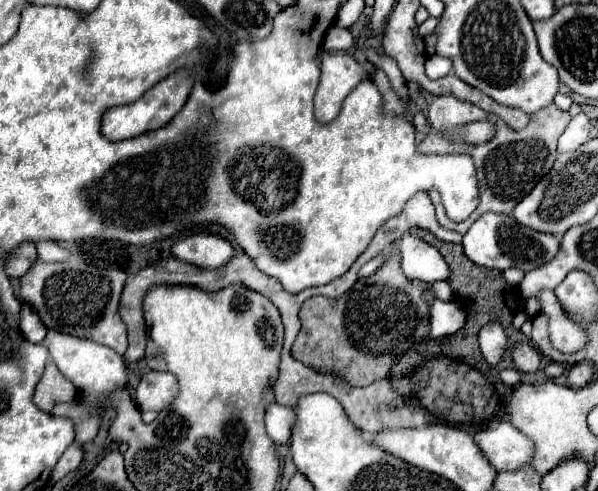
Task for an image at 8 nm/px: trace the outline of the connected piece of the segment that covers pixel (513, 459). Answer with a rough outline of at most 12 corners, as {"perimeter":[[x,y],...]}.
{"perimeter":[[510,422],[474,434],[500,472],[534,460],[534,442]]}

